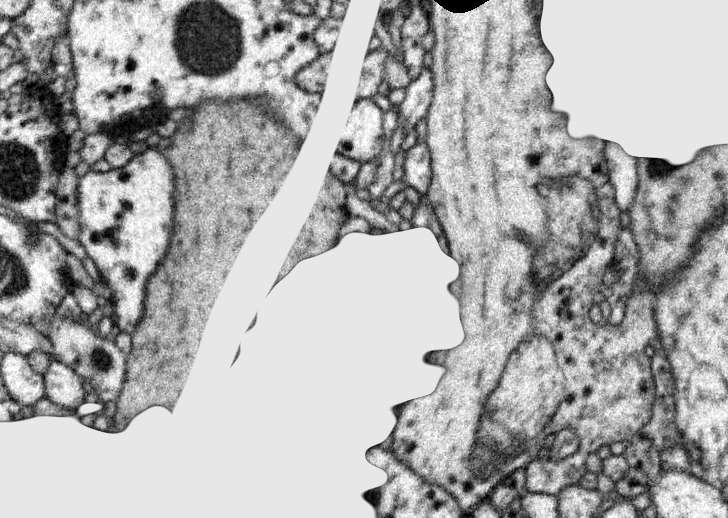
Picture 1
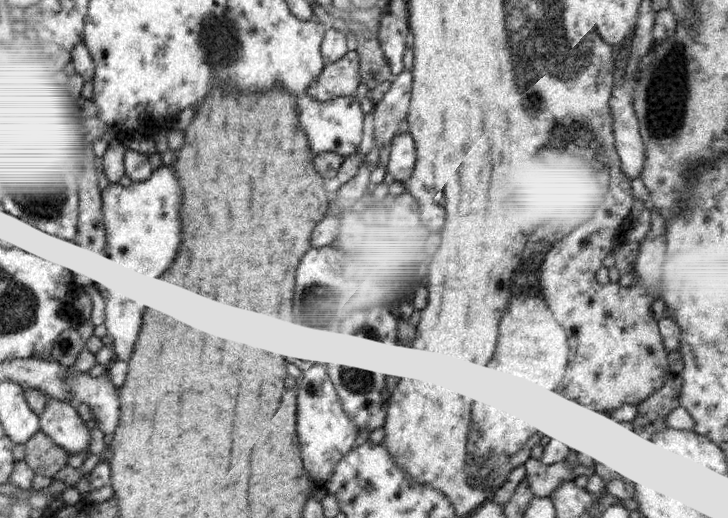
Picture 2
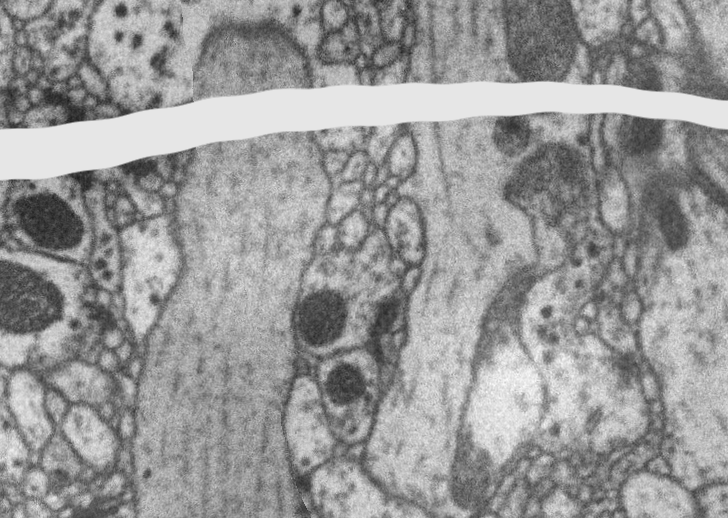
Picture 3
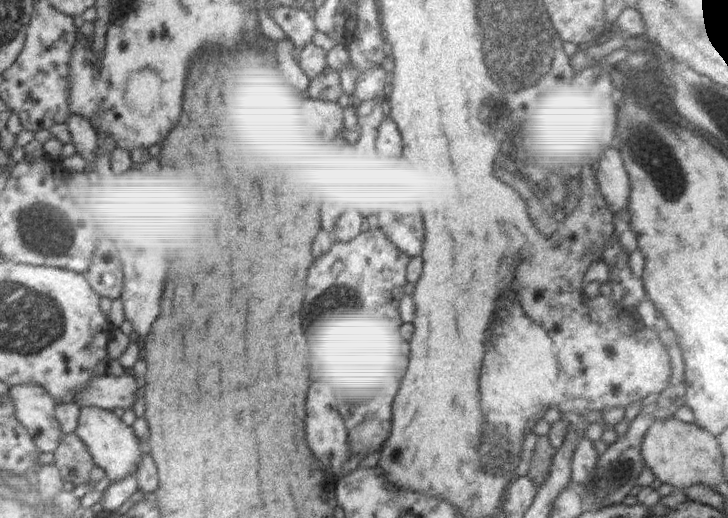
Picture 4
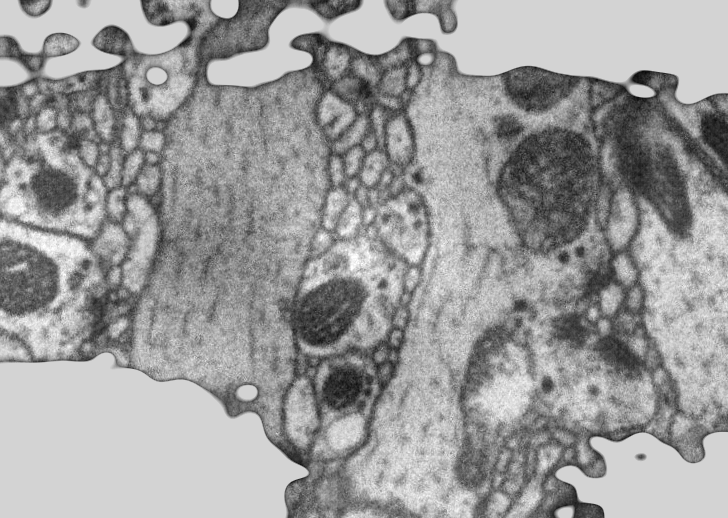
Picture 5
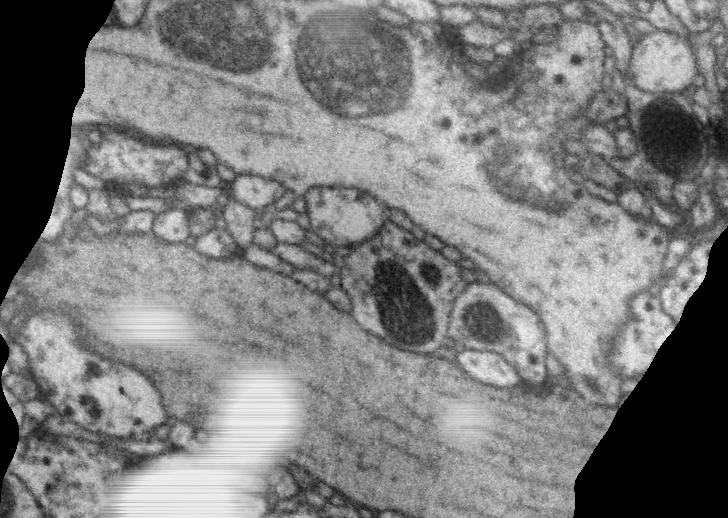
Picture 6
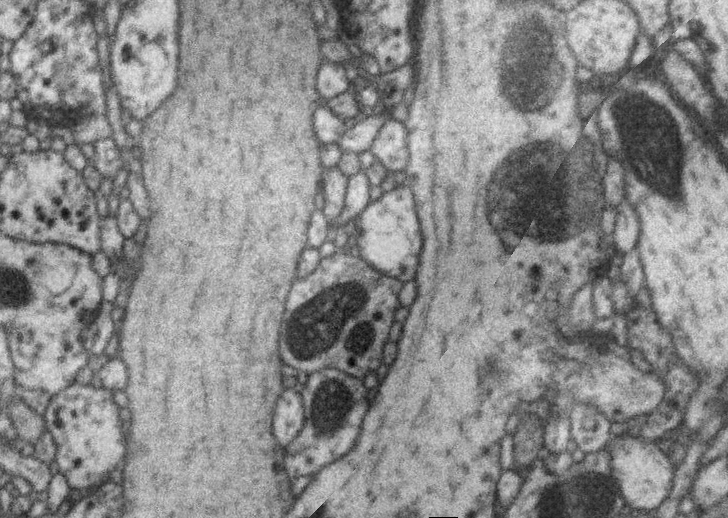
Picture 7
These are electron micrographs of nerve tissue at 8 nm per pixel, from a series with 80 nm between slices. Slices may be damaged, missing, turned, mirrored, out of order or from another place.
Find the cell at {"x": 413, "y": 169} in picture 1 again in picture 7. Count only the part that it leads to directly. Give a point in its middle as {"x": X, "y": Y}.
{"x": 391, "y": 146}

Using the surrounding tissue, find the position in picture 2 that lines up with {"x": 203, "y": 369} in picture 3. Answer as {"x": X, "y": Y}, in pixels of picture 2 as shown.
{"x": 183, "y": 369}

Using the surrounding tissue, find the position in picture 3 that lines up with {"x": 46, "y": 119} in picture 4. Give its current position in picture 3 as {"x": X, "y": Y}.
{"x": 68, "y": 74}

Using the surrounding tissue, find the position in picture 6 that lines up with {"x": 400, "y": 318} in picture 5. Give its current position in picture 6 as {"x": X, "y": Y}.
{"x": 431, "y": 243}

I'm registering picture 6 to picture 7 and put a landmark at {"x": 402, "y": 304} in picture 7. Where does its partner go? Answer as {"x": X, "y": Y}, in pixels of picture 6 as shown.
{"x": 412, "y": 227}

